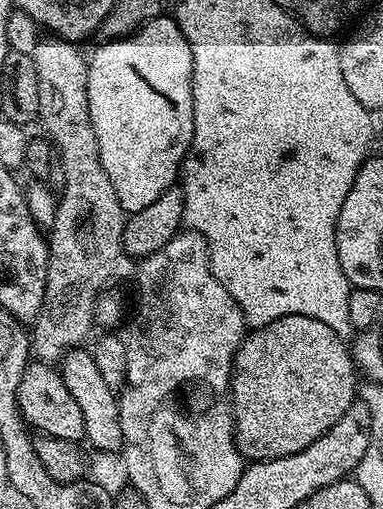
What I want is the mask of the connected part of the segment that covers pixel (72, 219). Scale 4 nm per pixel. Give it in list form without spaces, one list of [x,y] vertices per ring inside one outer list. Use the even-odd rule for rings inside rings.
[[[46,35],[36,47],[34,62],[36,76],[40,79],[40,111],[38,121],[43,125],[45,136],[54,146],[61,166],[64,167],[65,184],[57,198],[55,226],[48,232],[48,271],[44,287],[44,303],[40,315],[32,322],[32,353],[37,360],[47,363],[61,362],[68,351],[85,346],[90,328],[95,328],[94,308],[100,294],[107,288],[106,280],[118,265],[118,256],[123,256],[122,232],[126,217],[116,199],[116,187],[108,179],[108,171],[100,163],[100,147],[96,143],[96,131],[92,127],[92,115],[88,111],[88,61],[77,44],[63,37]]]

